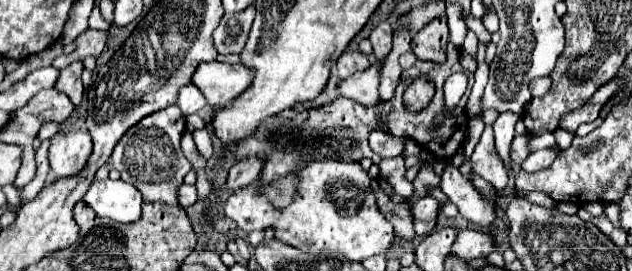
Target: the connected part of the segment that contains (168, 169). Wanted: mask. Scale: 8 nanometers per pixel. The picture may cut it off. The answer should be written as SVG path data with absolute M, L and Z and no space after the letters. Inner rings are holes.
M178 105L156 111L156 115L148 115L142 119L116 143L116 151L112 151L112 167L120 171L120 179L132 183L144 197L146 203L168 203L168 207L178 207L178 189L184 183L184 175L192 169L188 159L180 149L164 149L158 155L156 163L156 147L180 147L180 137L184 135L184 115Z

